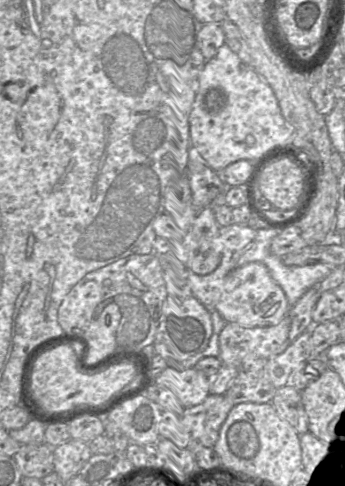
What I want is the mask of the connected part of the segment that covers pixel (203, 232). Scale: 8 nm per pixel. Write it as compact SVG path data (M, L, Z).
M211 206L198 211L182 241L170 241L172 253L198 275L212 273L221 262L221 254L213 248L220 226Z

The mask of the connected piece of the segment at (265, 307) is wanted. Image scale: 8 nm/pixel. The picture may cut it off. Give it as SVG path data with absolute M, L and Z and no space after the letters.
M260 262L245 264L228 274L216 305L226 323L245 328L274 326L284 318L290 307L283 289L271 277L267 266Z

